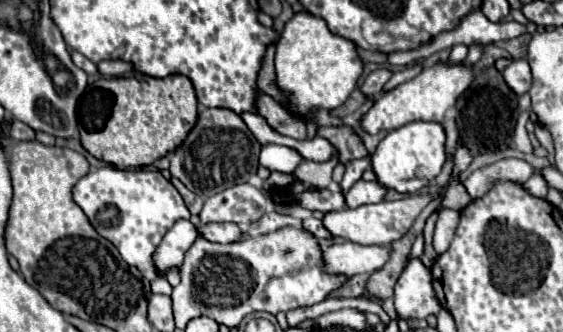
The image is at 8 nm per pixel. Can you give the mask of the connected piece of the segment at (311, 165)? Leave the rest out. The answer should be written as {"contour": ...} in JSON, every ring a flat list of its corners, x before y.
{"contour":[[334,153,328,161,324,163,316,163,316,161,308,161,304,159,296,169,294,169,294,175,306,183,306,185,312,185,312,187,328,187,332,183,332,171,334,167,338,165,338,155]]}

